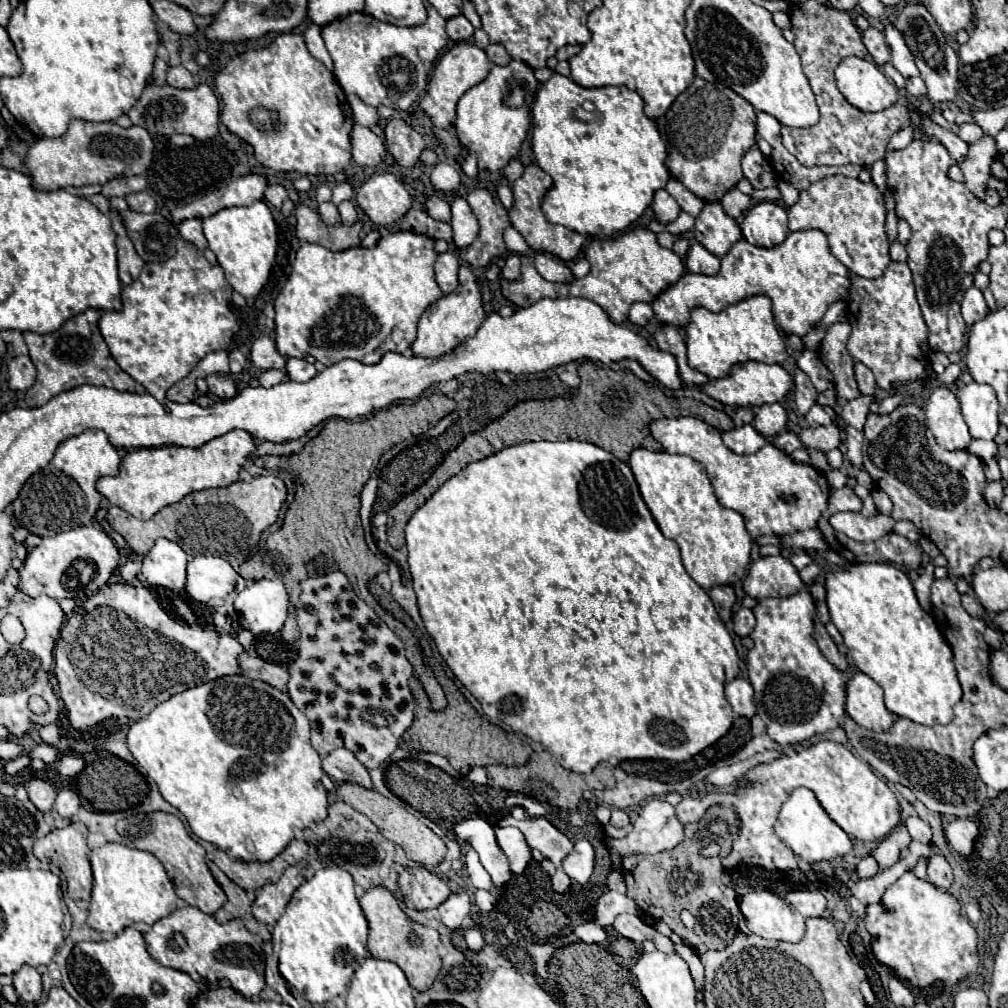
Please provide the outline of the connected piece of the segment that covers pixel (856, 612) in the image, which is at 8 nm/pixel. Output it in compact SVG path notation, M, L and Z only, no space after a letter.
M867 562L853 564L845 572L829 574L825 588L831 622L841 632L853 666L857 666L885 690L887 710L923 726L949 724L953 720L953 706L961 700L961 686L953 664L953 652L939 632L935 620L919 606L911 580L891 564Z

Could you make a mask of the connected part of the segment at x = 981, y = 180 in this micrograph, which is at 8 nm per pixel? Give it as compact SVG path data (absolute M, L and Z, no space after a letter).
M983 136L977 142L969 144L969 154L963 164L959 164L963 176L965 176L965 186L983 200L983 190L989 180L989 166L993 158L997 156L997 144L993 136Z

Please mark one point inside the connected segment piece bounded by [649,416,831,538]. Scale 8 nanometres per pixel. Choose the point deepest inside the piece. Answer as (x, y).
(775, 495)

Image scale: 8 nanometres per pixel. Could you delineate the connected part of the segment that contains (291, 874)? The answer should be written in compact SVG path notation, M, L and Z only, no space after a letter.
M289 866L277 882L267 884L257 890L257 898L253 902L253 916L259 922L273 926L279 920L279 916L283 914L291 894L295 892L295 888L301 882L303 882L301 870L297 866Z

